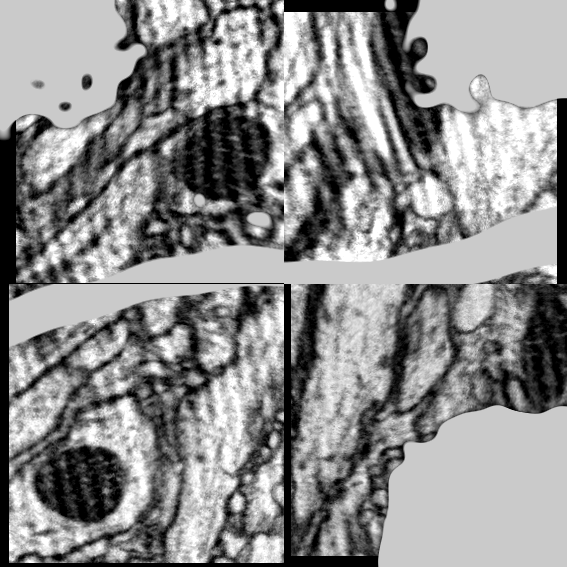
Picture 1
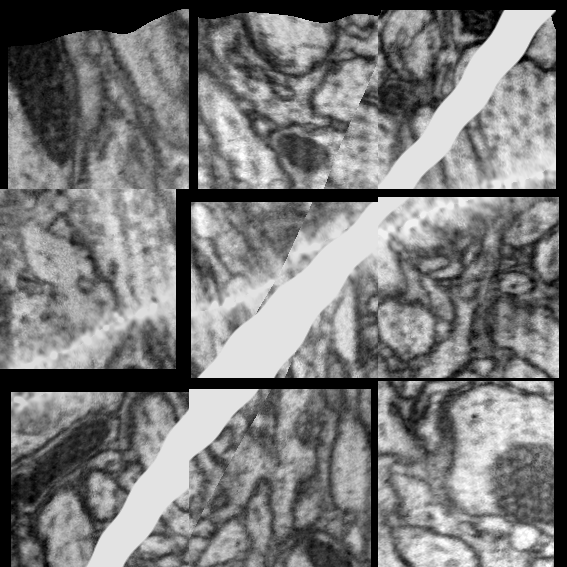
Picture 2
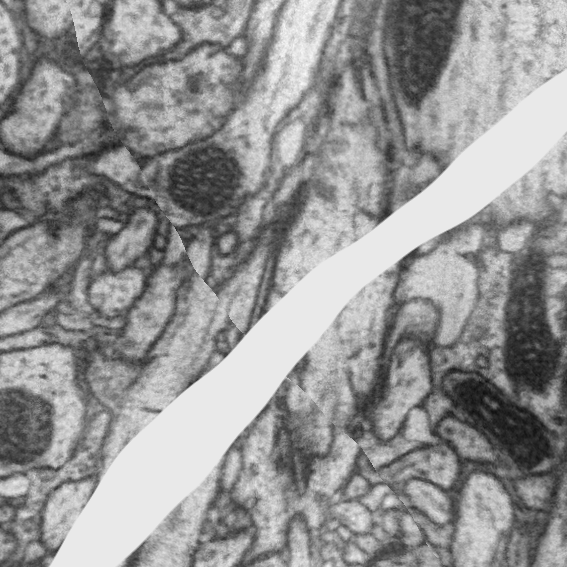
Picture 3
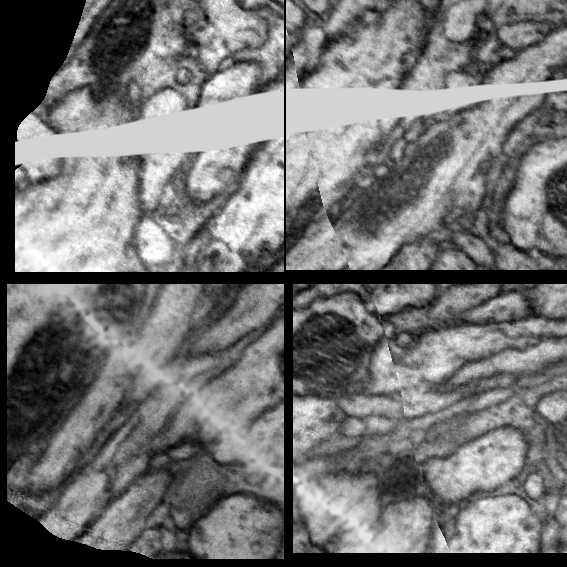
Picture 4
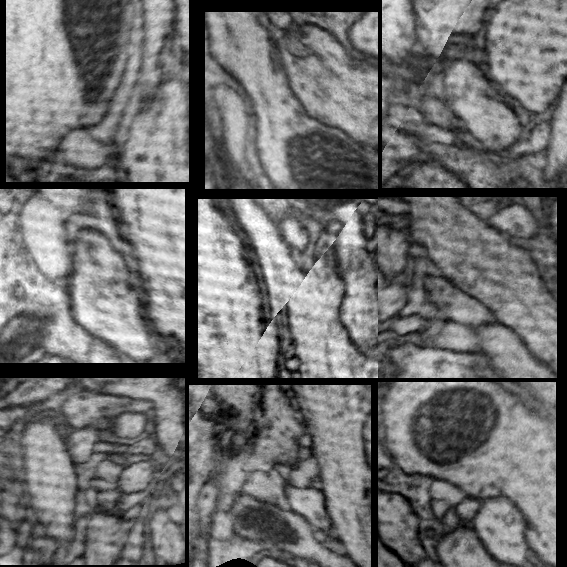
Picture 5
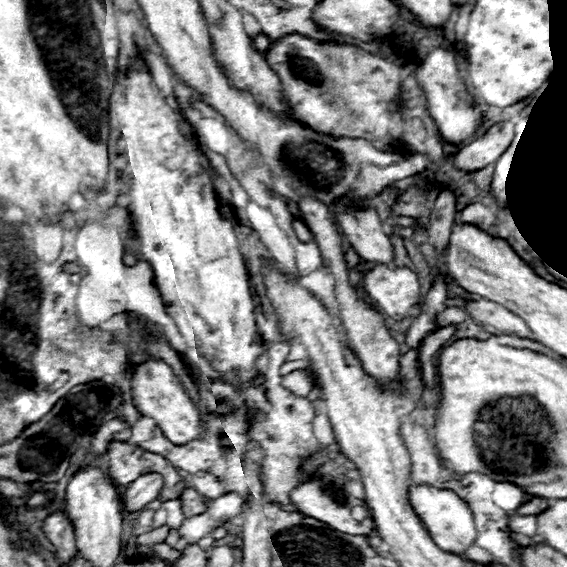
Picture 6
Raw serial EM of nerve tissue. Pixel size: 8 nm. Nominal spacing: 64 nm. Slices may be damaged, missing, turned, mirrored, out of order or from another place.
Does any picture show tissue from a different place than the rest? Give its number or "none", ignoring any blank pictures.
none

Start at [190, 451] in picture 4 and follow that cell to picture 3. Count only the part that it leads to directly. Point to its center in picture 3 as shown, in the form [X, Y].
[237, 47]

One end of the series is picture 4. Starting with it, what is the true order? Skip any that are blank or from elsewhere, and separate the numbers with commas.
4, 1, 5, 3, 6, 2

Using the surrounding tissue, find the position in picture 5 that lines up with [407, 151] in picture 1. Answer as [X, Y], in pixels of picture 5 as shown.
[112, 115]

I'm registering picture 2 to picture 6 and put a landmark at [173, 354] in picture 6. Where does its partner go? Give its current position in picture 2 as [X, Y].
[145, 352]

